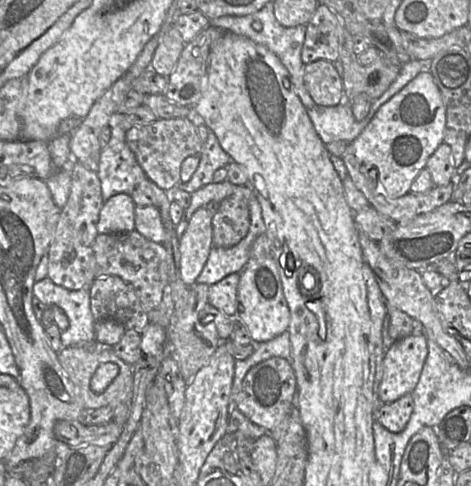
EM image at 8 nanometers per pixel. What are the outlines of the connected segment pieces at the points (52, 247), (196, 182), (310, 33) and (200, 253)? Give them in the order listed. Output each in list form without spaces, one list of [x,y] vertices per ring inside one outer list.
[[[70,162],[71,190],[65,206],[60,209],[54,237],[49,245],[48,278],[56,285],[68,290],[89,288],[98,278],[97,264],[93,253],[93,244],[97,237],[97,222],[103,207],[101,183],[96,172],[78,162]]]
[[[209,131],[200,154],[200,162],[197,170],[186,183],[181,183],[179,188],[190,195],[205,185],[213,183],[214,173],[231,162],[230,156],[222,149],[214,133]]]
[[[319,4],[312,19],[305,25],[306,33],[301,59],[305,65],[316,60],[334,63],[339,60],[339,40],[344,33],[343,22],[327,6]]]
[[[204,207],[191,217],[178,241],[179,274],[185,285],[193,286],[202,272],[213,247],[212,216]]]

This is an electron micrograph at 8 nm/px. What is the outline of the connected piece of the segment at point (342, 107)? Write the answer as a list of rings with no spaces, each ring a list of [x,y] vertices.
[[[348,103],[323,107],[315,105],[308,109],[308,116],[324,142],[353,142],[366,128],[371,119],[357,121]]]

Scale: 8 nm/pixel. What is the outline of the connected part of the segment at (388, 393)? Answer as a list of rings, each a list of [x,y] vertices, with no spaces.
[[[425,335],[408,336],[390,346],[383,358],[383,376],[376,394],[381,404],[412,394],[427,355]]]

